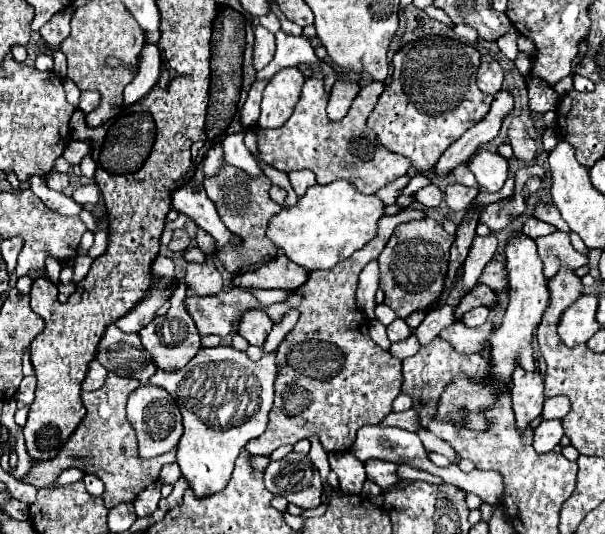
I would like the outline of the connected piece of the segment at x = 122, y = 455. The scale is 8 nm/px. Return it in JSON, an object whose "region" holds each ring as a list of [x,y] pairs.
{"region":[[[109,373],[103,389],[83,391],[81,401],[83,407],[87,409],[87,415],[77,425],[75,433],[71,433],[71,437],[59,447],[55,459],[43,461],[35,469],[31,469],[31,485],[45,487],[47,483],[55,481],[63,469],[77,467],[83,473],[93,473],[103,481],[105,492],[101,497],[105,501],[105,507],[111,509],[117,503],[133,501],[141,489],[155,483],[159,479],[161,467],[165,463],[175,461],[175,451],[169,451],[161,457],[147,461],[141,461],[137,457],[137,439],[131,423],[125,417],[125,403],[127,395],[135,391],[139,385],[141,383],[135,381],[133,377],[119,377],[117,373]]]}

